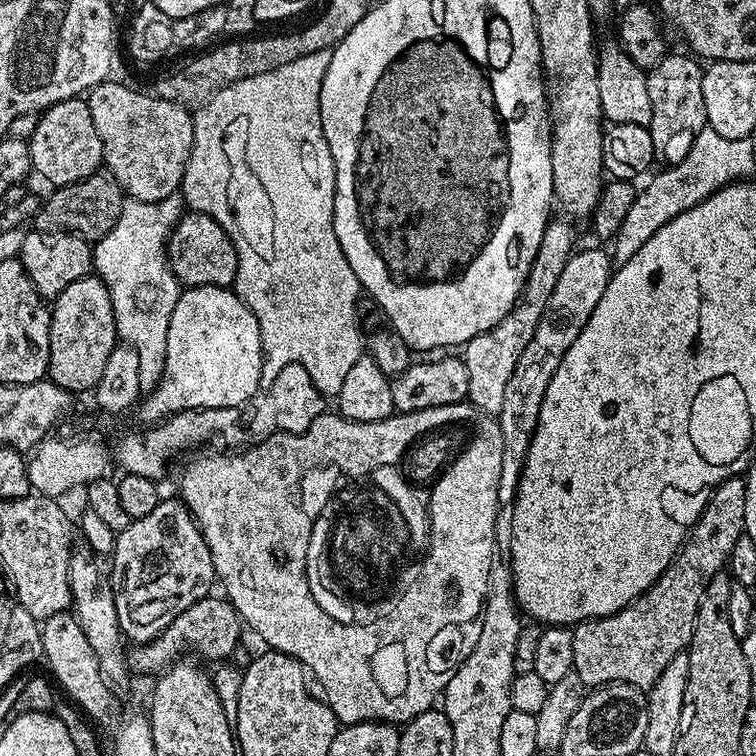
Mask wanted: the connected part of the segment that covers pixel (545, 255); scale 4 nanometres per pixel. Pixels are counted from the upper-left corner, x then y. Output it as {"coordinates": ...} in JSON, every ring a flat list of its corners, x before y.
{"coordinates":[[549,219,546,230,542,234,542,243,538,246,538,254,534,254,534,262,530,266,530,274,516,299,516,305,490,330,478,334,462,348,462,359,466,366,466,374,470,374,467,403,473,404,485,416,499,417,502,401,506,395,506,382,510,382,510,374,514,374,514,366,518,358,522,358,522,350,530,346,530,338,534,338,534,330,542,322,542,314,546,314,546,306,550,302,550,294,554,294,554,286,558,286,558,278,562,270,566,270,566,262,574,251,576,236,567,219]]}

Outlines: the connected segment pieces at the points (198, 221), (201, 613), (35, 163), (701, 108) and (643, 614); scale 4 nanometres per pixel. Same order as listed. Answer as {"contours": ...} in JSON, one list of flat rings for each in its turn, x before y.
{"contours":[[[188,210,172,227,172,234,168,238,168,267,181,285,190,288,198,286,227,288,236,283,238,254,234,250,234,242,230,242,230,234,226,234,226,230,222,230,222,226,214,222,214,218]],[[209,594,203,600,194,602,194,606,190,606,190,610,182,610,182,614,178,614,178,618,174,618,162,634,150,642,135,645,126,656,131,671,163,674,181,658,187,657,184,656,187,652,197,652,201,661,226,659,240,644,242,621,235,606,226,598,217,596]],[[87,99,63,100,44,109,34,134,28,140,28,149,33,173,49,180,52,186,73,184,97,171,101,167,104,151,98,130,94,130,94,118,90,118]],[[665,54,648,72,650,90,650,138,654,138,654,150,665,165,677,164,690,154,694,138,706,127,706,102,702,98,704,68,699,59]],[[731,476,712,489,712,497,702,510,702,514,692,525,685,541,680,545,680,551,670,562,670,566,633,602,627,604,609,616,599,616,596,620,581,620,572,628,574,634,574,666,575,676,592,690,603,688,606,684,629,684,641,690,647,690,658,682,662,670,674,662,680,652,687,649,692,640,694,622,698,614,698,606,702,602,702,594,706,586,710,586,710,578,714,574,725,571,731,558,731,551,740,536,745,535,744,519,746,518,747,483,739,476]]]}

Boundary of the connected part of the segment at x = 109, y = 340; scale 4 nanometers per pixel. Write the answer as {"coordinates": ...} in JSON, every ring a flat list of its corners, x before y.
{"coordinates":[[83,276,78,278,78,282,70,282,70,286,66,286,66,290,51,301,50,311,52,321,47,379,73,394,91,393,98,378,102,378,102,370,110,359,110,350,114,350,118,343,110,290,99,276]]}

